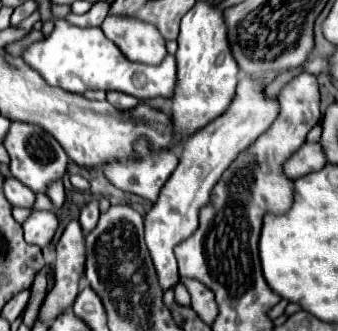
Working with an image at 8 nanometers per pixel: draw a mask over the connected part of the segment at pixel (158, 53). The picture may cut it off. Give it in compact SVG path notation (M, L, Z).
M107 16L101 24L101 30L131 62L157 66L167 56L165 40L157 28L153 28L153 24L133 18Z

